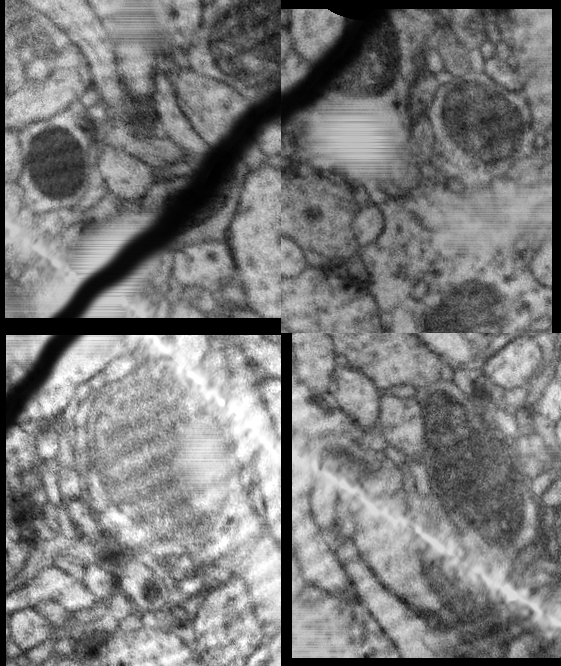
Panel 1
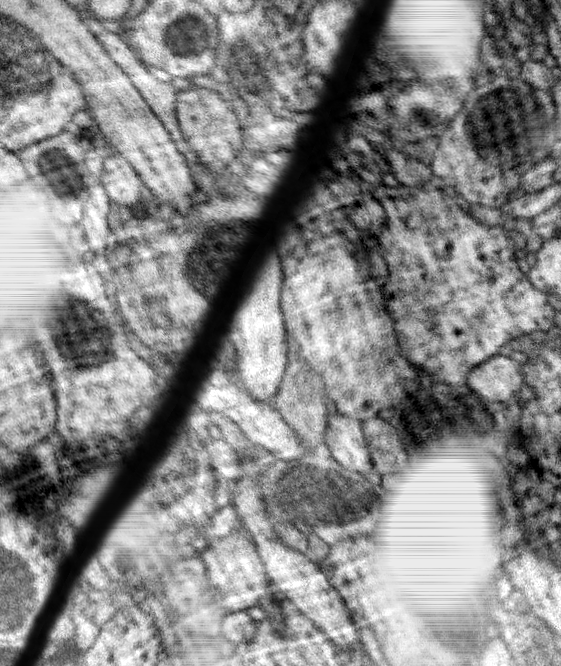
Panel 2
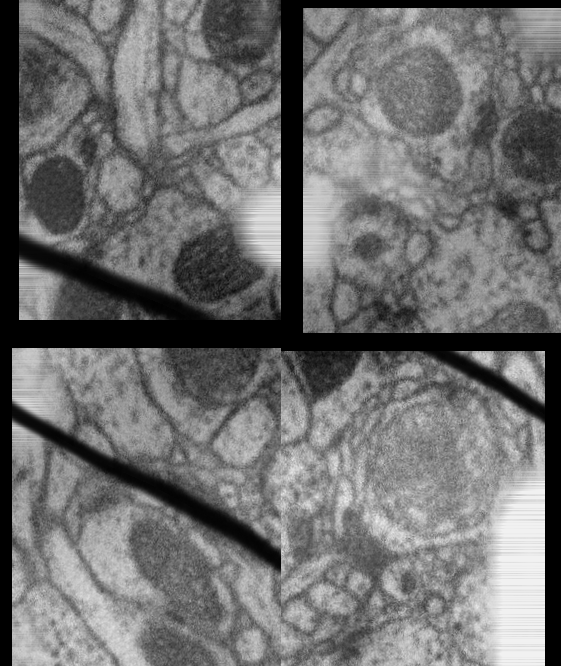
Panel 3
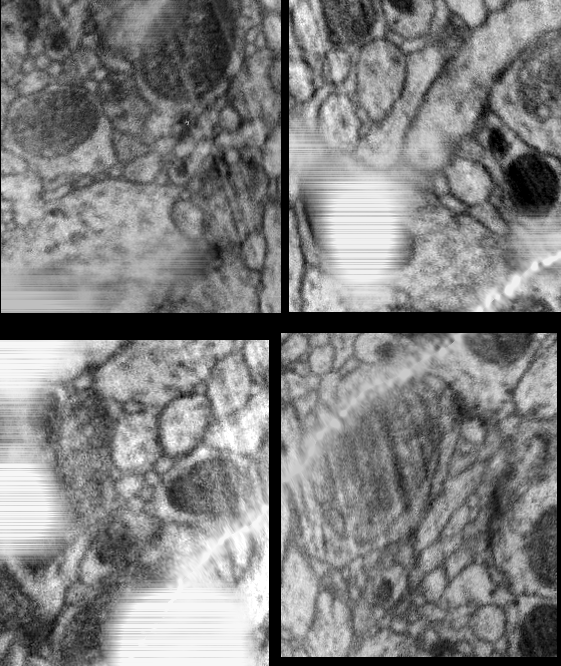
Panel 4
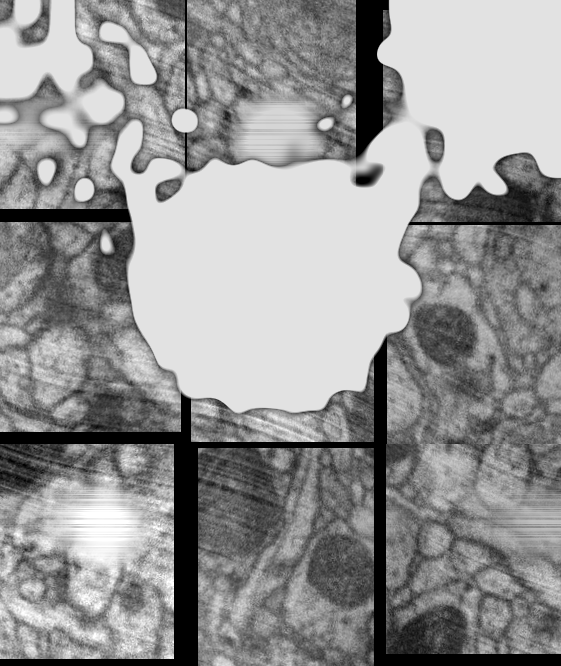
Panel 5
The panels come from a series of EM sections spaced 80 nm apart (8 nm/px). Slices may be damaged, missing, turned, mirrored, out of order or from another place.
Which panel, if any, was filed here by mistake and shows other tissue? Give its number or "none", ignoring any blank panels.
none

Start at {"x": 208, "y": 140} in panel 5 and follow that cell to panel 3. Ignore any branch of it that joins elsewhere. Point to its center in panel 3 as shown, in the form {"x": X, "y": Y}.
{"x": 281, "y": 639}

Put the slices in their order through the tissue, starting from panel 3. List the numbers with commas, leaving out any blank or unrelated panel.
3, 1, 4, 2, 5

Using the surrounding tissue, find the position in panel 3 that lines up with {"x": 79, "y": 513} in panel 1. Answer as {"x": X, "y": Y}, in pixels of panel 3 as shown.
{"x": 349, "y": 524}

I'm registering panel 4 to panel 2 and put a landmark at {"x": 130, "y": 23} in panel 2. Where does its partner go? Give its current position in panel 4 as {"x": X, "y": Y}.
{"x": 442, "y": 6}

